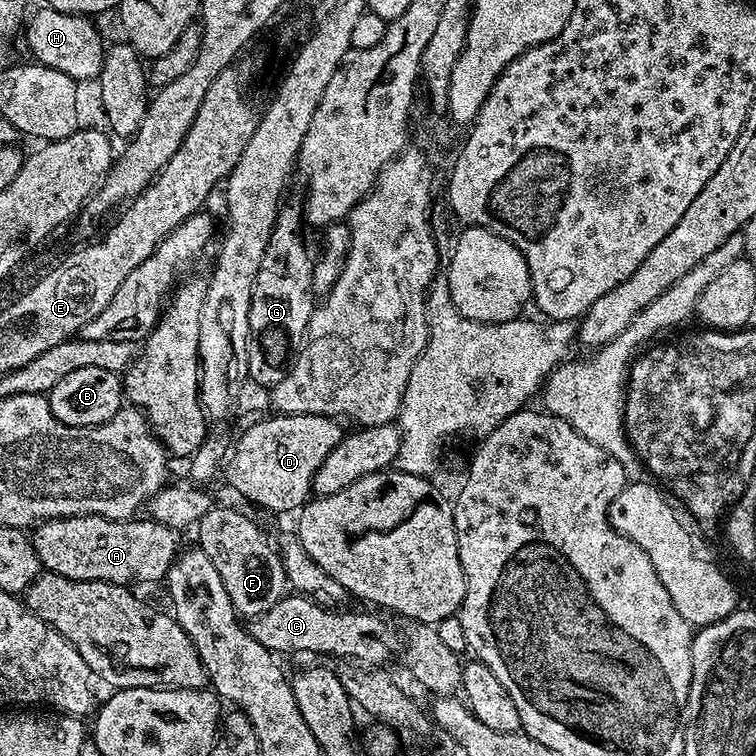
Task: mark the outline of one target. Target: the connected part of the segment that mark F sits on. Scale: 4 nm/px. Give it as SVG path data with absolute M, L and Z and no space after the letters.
M209 507L207 514L198 521L200 540L198 547L214 562L214 570L230 594L236 615L251 618L266 614L286 594L288 579L279 551L268 541L268 536L247 516L236 508Z

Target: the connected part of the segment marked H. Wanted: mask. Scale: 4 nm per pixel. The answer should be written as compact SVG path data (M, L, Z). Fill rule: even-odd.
M47 6L41 8L41 12L33 14L29 24L27 21L22 32L22 40L24 36L32 51L31 59L37 64L66 74L74 81L95 81L100 75L106 44L105 41L100 41L100 32L92 25L93 21L86 16L71 16Z

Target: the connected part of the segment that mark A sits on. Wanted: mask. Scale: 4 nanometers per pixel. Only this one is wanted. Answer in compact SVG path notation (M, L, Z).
M67 516L36 525L30 541L41 565L71 580L101 580L137 586L163 581L181 551L181 533L151 518L107 520L101 516Z

